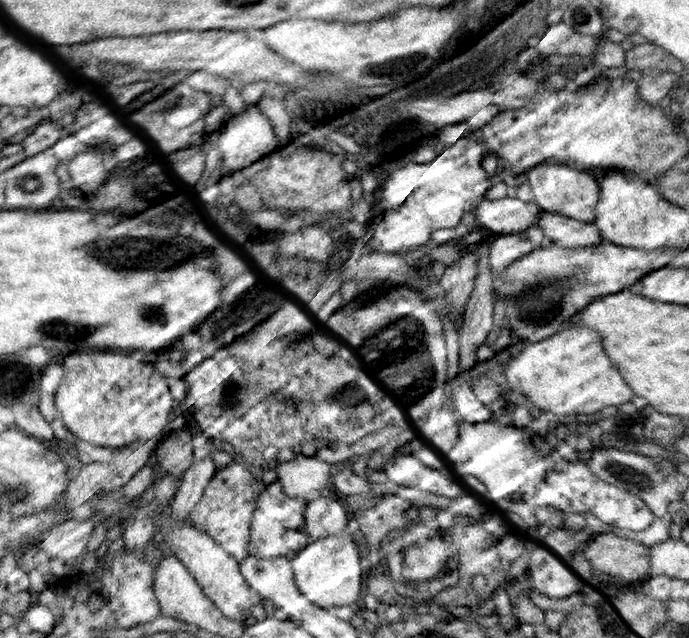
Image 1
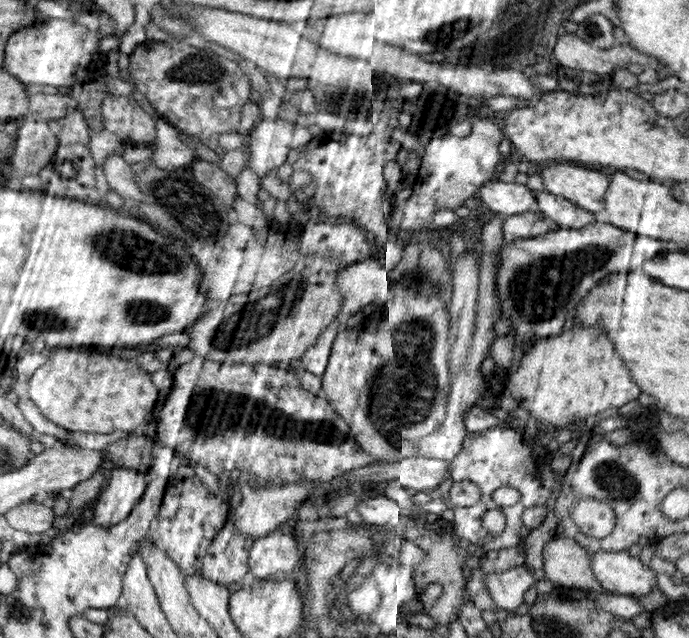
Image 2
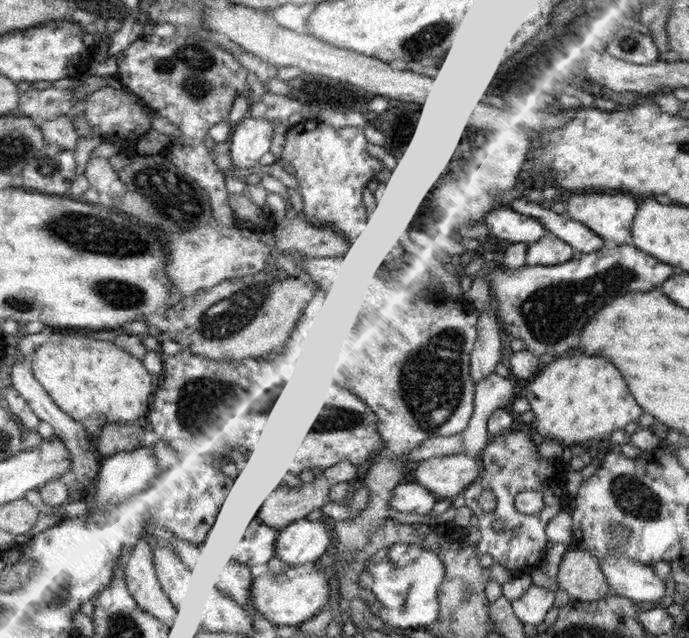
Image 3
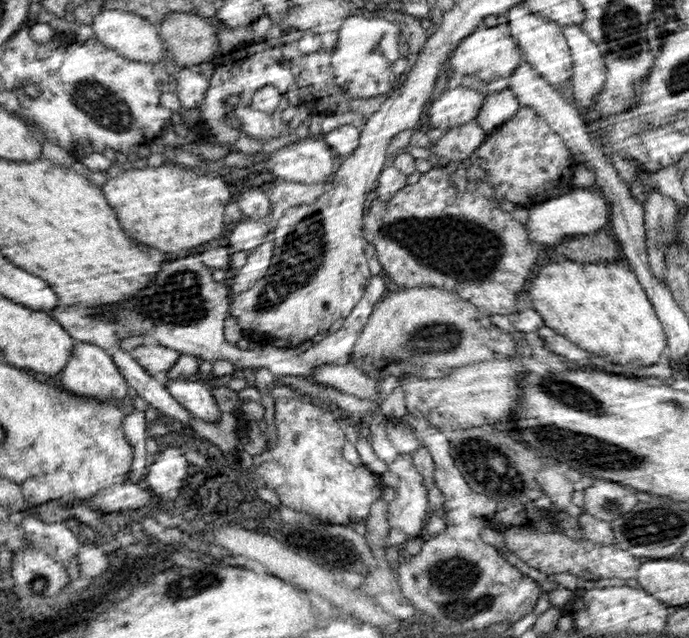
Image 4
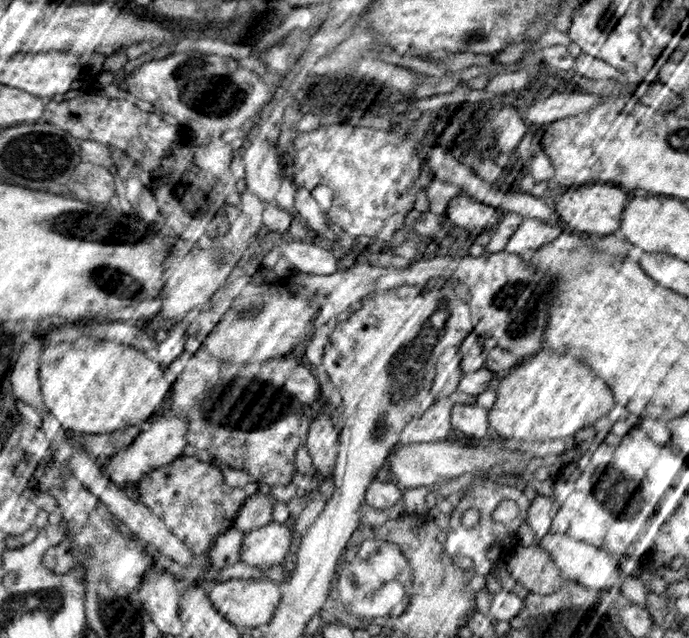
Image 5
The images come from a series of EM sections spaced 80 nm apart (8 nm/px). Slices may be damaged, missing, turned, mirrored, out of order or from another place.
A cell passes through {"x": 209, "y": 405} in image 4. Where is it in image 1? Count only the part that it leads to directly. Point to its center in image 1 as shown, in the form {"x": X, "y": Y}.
{"x": 510, "y": 216}

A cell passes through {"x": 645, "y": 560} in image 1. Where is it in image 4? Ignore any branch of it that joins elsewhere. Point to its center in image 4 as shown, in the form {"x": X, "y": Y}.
{"x": 190, "y": 41}

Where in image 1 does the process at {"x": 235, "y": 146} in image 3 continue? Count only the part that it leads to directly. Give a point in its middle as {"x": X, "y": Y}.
{"x": 248, "y": 138}

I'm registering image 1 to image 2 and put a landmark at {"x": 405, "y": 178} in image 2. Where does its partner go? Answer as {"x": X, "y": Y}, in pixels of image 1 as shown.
{"x": 373, "y": 210}

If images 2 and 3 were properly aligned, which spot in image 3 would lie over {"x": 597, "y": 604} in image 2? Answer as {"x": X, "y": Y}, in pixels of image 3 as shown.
{"x": 623, "y": 618}

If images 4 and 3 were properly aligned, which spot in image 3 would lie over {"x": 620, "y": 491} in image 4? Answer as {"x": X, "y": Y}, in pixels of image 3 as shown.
{"x": 46, "y": 188}

